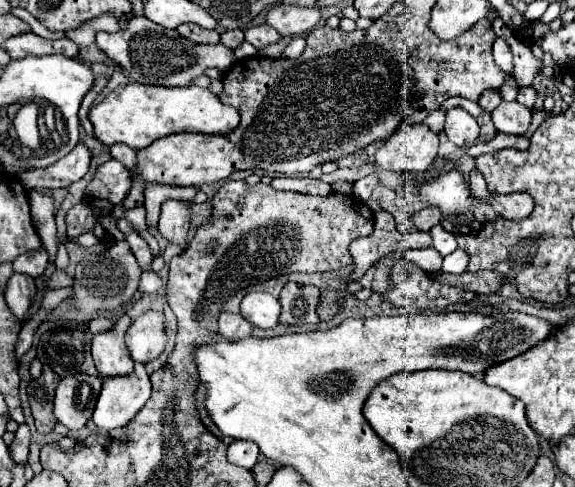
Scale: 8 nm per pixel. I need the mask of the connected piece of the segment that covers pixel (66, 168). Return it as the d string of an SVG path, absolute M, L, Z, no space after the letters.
M79 143L69 155L65 155L51 167L21 173L19 181L23 183L25 189L69 187L89 171L89 163L91 163L91 151L83 143Z

